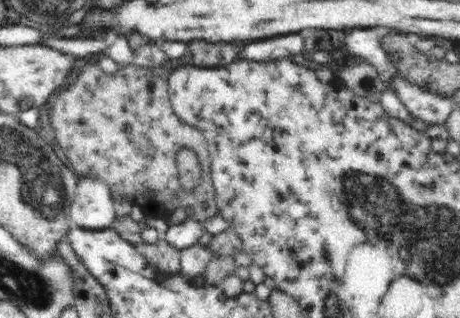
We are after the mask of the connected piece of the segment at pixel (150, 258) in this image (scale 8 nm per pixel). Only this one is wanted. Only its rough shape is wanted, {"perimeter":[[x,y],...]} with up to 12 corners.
{"perimeter":[[162,236],[134,247],[158,273],[180,271],[181,251]]}

